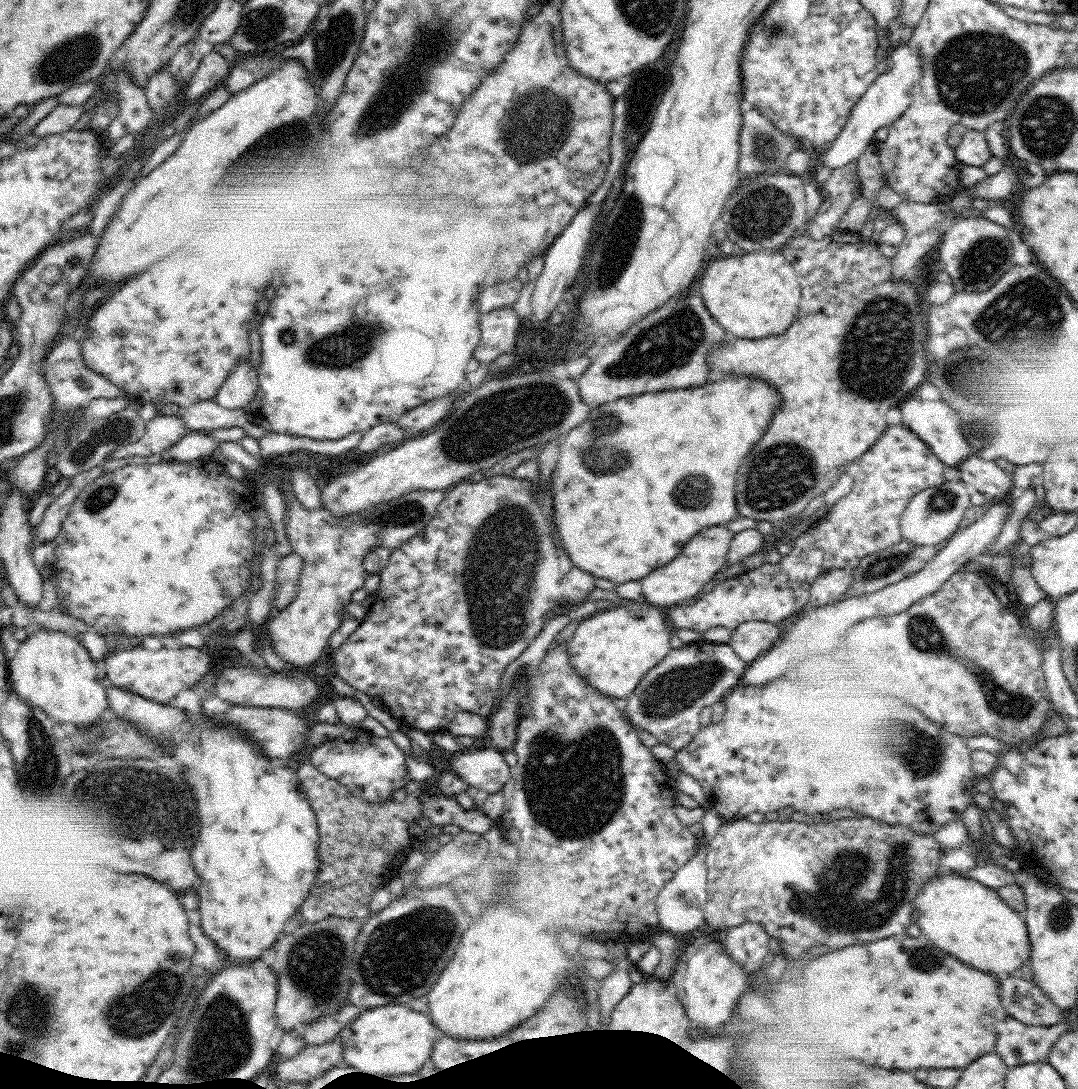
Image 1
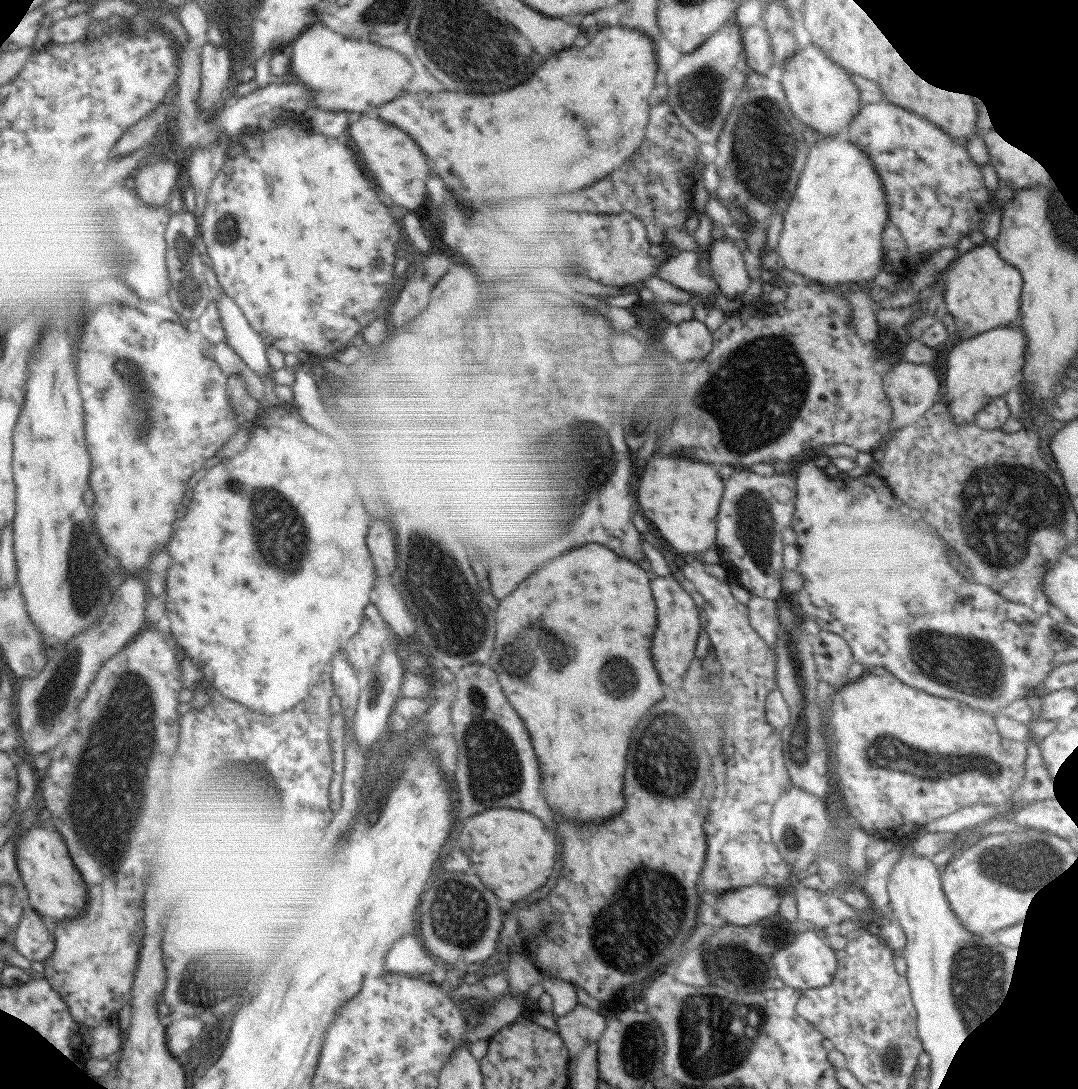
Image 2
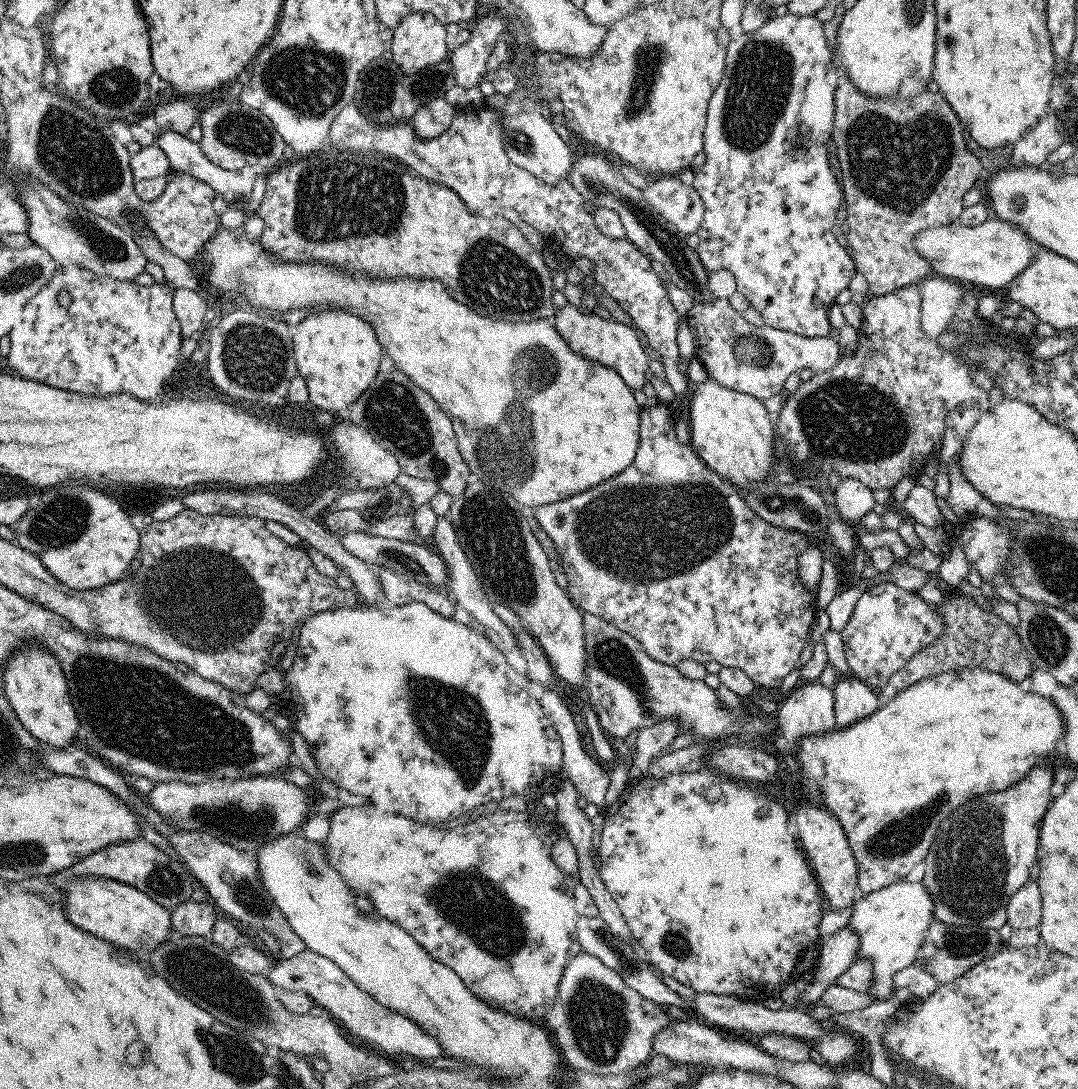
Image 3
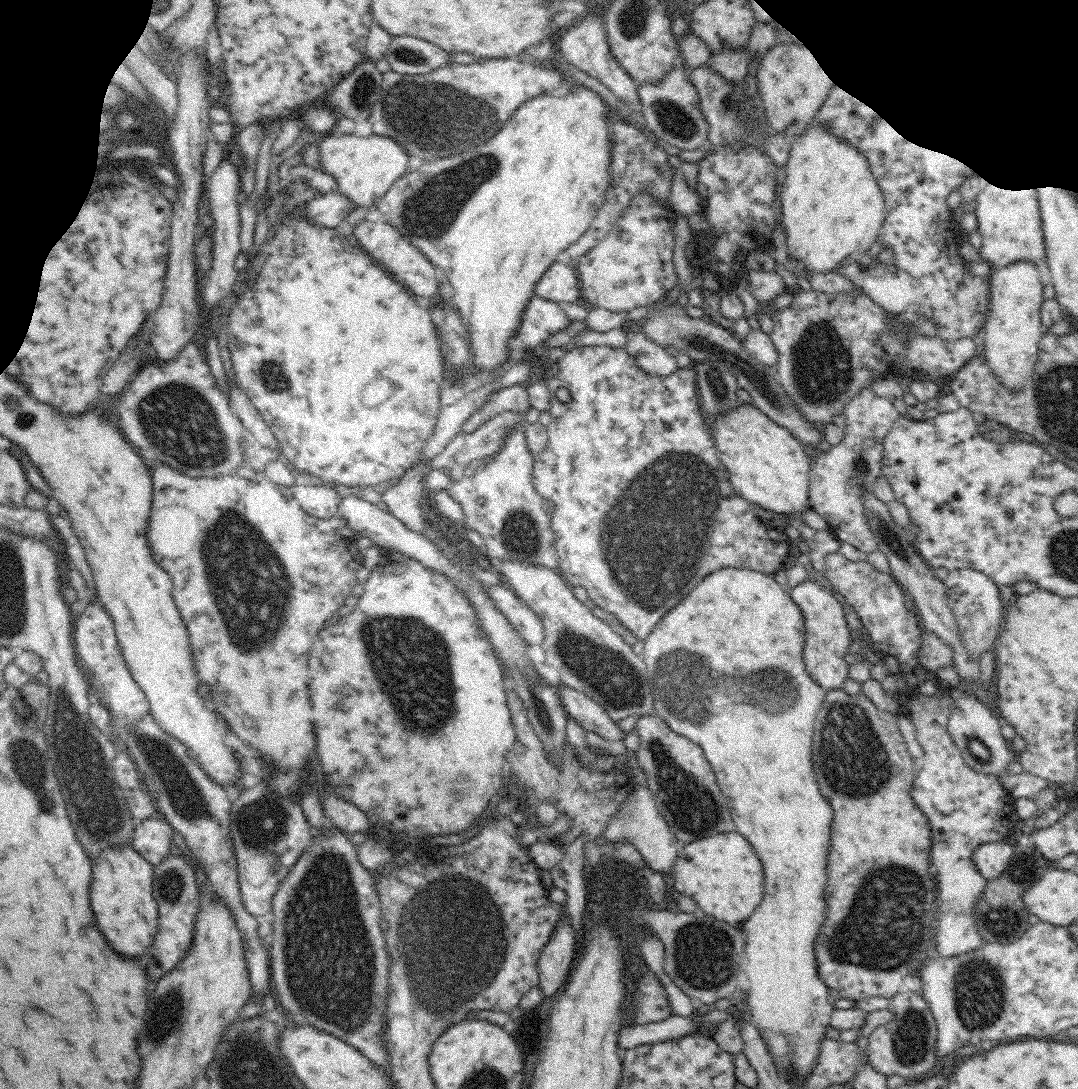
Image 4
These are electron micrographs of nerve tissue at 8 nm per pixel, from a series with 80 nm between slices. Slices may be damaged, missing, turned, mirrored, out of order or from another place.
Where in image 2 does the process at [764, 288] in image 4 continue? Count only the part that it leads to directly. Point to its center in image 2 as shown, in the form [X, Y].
[726, 265]

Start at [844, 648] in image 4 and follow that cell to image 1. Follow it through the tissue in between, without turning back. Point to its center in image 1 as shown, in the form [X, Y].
[704, 556]

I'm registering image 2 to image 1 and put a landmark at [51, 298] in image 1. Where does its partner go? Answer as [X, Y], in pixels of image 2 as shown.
[42, 333]

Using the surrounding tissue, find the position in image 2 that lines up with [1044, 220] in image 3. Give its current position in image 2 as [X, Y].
[1034, 354]

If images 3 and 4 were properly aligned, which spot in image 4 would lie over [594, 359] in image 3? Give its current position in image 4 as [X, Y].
[802, 632]

